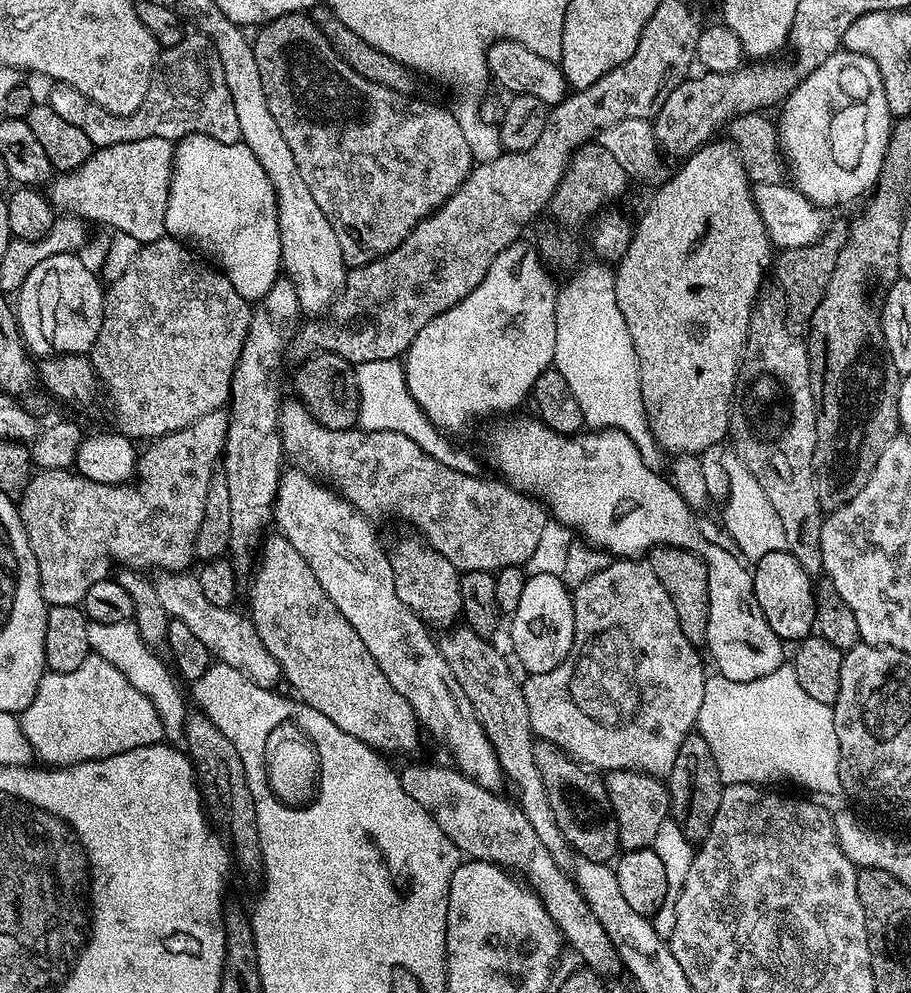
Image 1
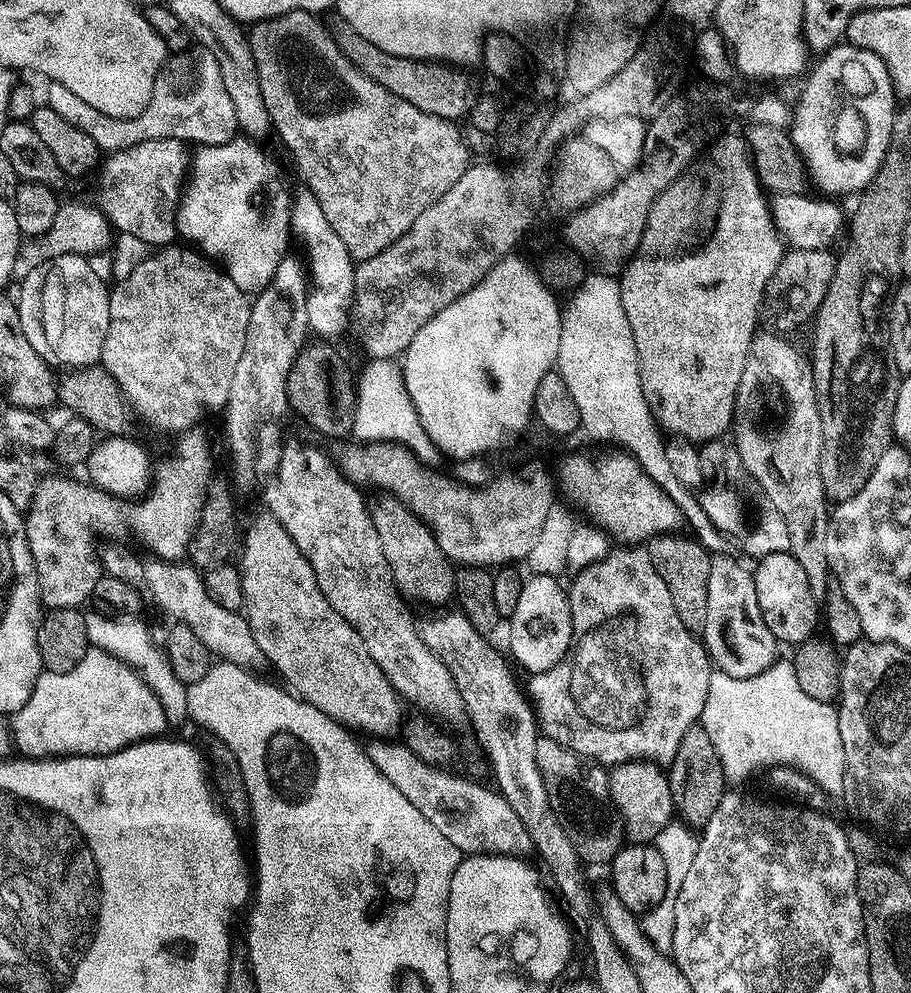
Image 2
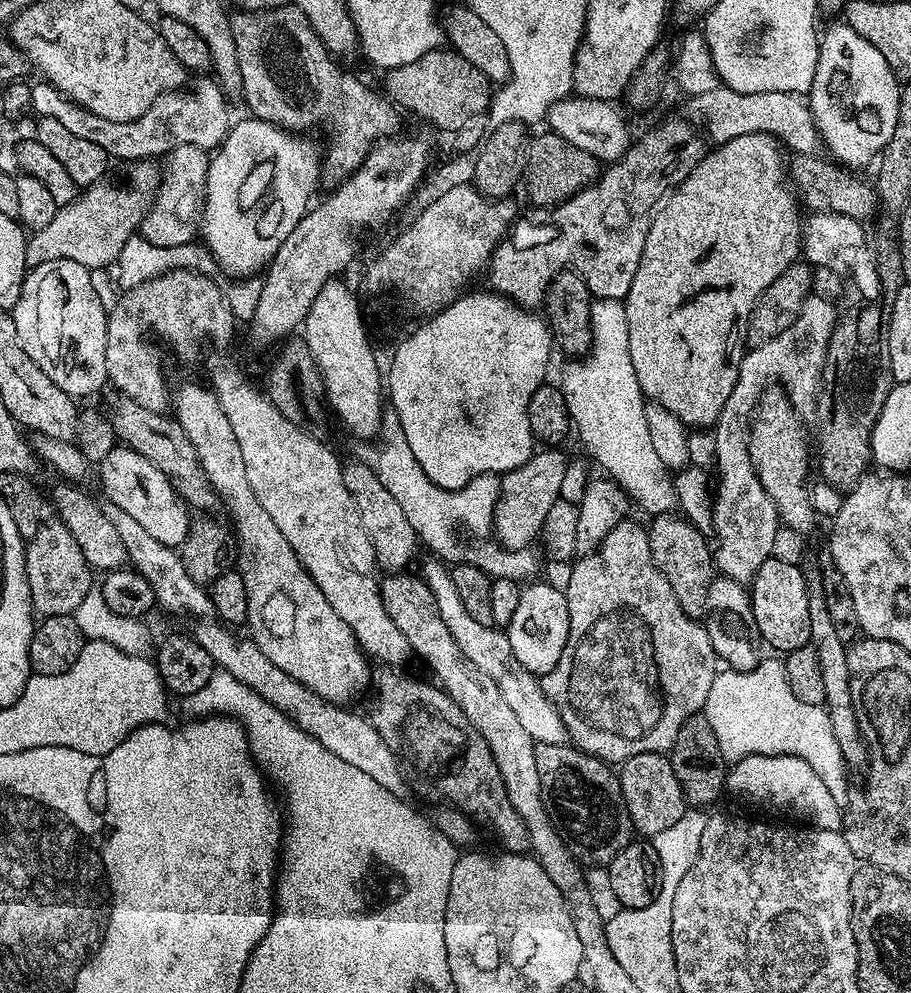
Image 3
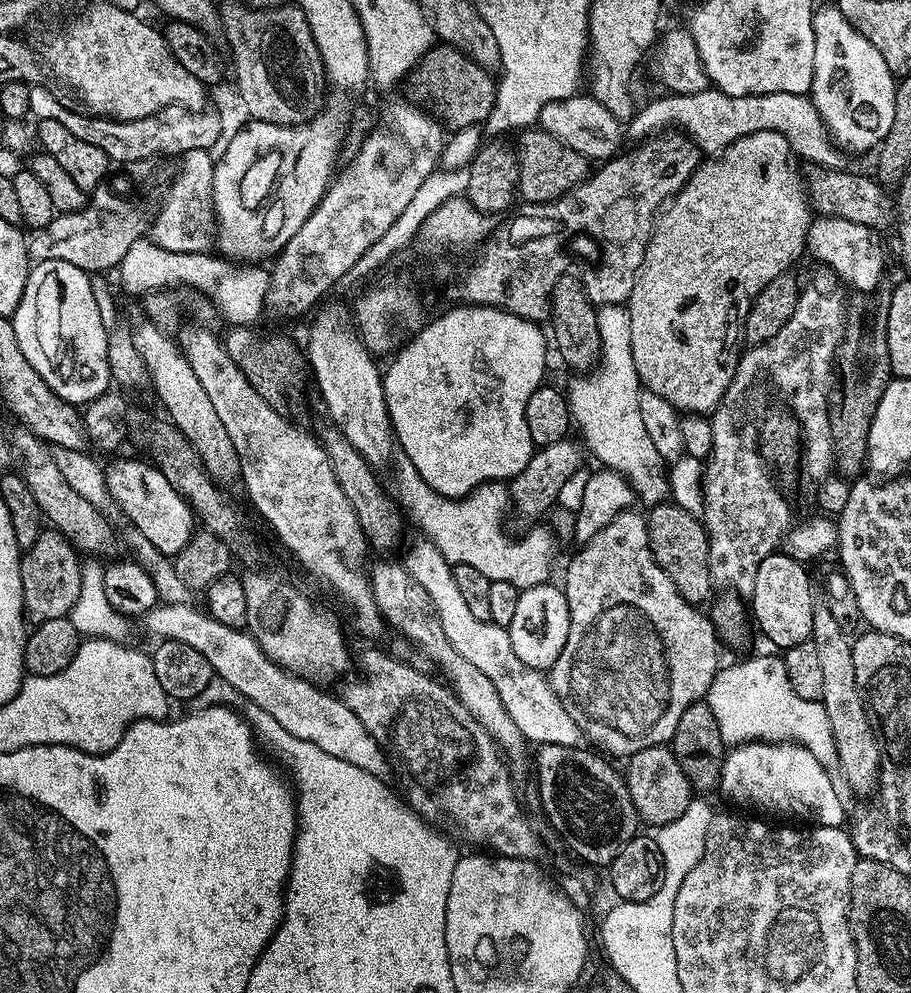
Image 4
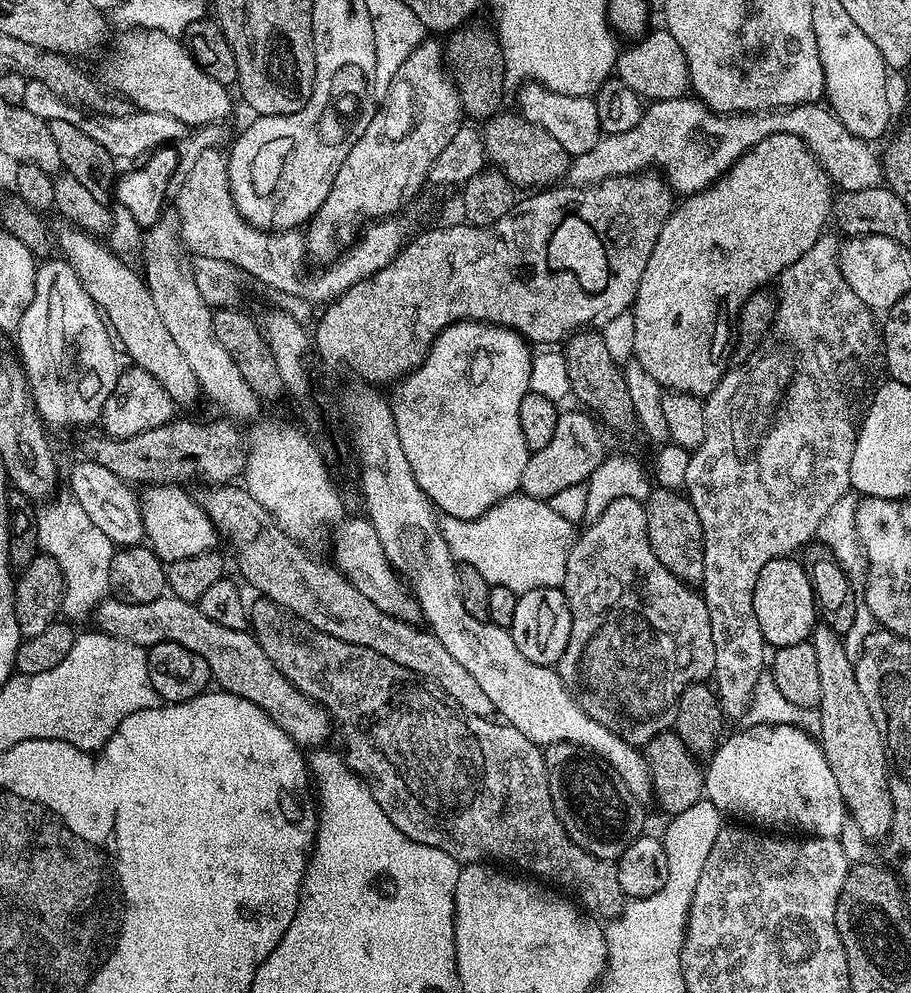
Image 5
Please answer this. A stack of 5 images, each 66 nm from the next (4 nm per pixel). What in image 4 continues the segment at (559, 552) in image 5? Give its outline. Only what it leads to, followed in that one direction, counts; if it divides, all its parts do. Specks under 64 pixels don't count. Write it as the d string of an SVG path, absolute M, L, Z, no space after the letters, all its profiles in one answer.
M401 459L399 463L400 469L396 476L400 479L400 500L404 503L405 510L412 515L413 522L424 531L421 533L437 546L449 564L470 565L474 570L481 571L488 580L508 582L521 590L547 583L551 579L554 538L546 529L532 528L520 538L512 538L504 533L502 526L506 510L509 511L510 508L510 492L503 481L480 484L471 494L458 499L440 495L430 486L426 486L426 482L422 482L409 460Z

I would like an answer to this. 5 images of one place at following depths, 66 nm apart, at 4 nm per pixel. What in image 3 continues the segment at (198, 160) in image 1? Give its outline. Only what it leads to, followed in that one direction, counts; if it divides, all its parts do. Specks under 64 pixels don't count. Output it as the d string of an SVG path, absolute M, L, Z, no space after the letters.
M247 118L231 125L224 143L215 149L208 161L208 177L204 187L202 201L202 219L198 225L202 244L211 252L219 271L228 276L244 276L252 278L278 254L278 246L290 238L290 230L298 226L298 222L310 211L308 199L316 188L316 180L321 179L322 164L308 144L299 144L295 135L283 128L269 126L265 120Z

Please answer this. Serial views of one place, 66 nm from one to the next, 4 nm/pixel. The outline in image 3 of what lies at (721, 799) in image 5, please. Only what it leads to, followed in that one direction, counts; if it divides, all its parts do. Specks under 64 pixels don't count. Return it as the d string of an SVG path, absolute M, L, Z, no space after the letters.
M747 756L735 761L727 769L726 788L729 793L733 792L734 795L741 796L744 800L753 800L756 804L769 804L772 808L781 808L782 811L797 816L800 819L797 821L813 828L821 828L831 832L841 831L840 812L842 812L842 805L834 802L834 794L830 794L830 790L826 790L822 778L818 774L814 774L814 770L810 770L810 766L806 766L806 762L802 762L802 758L797 756Z

